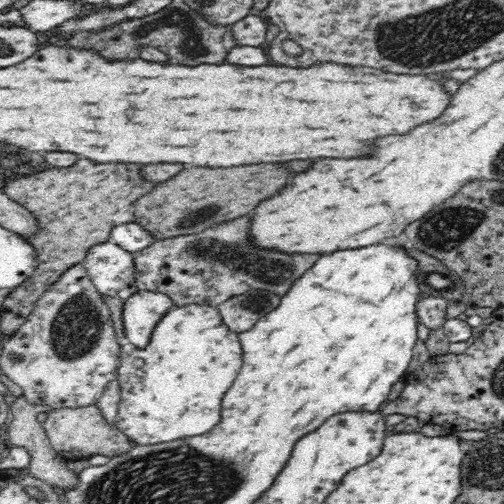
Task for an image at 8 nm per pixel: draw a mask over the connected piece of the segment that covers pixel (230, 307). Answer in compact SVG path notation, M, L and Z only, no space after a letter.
M262 289L226 299L217 308L231 332L243 333L253 328L268 312L280 306L281 296Z

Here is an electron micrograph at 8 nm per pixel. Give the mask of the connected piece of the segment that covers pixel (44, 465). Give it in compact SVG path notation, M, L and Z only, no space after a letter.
M24 396L10 399L10 419L5 425L5 447L24 446L30 453L30 465L28 472L30 475L43 480L51 487L61 489L62 492L73 491L79 485L79 478L76 472L72 472L66 465L66 461L58 455L58 451L53 449L50 439L46 436L46 431L42 423L36 419L37 414L53 410L50 406L37 404L28 401Z

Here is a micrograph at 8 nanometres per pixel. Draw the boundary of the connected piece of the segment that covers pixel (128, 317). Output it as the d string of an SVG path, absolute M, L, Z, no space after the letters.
M132 291L125 297L124 330L129 344L146 348L158 322L175 307L167 294L150 291Z

